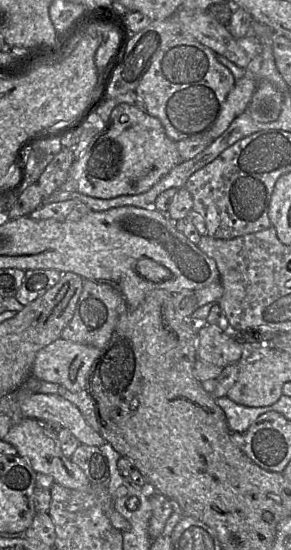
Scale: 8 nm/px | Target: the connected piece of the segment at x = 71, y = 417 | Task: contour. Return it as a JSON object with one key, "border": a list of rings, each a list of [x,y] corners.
{"border":[[[33,393],[22,401],[20,408],[25,418],[68,429],[81,444],[99,447],[106,442],[88,425],[79,409],[58,393]]]}

